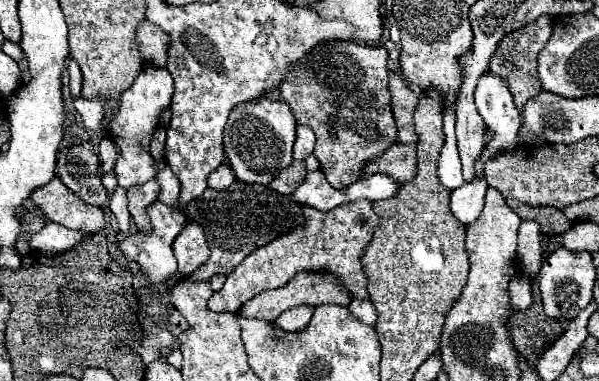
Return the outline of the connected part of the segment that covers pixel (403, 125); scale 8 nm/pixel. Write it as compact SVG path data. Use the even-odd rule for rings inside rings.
M390 71L390 93L392 93L392 111L398 127L400 143L416 143L418 135L414 131L414 109L418 105L418 95L410 91L410 87L396 73Z

